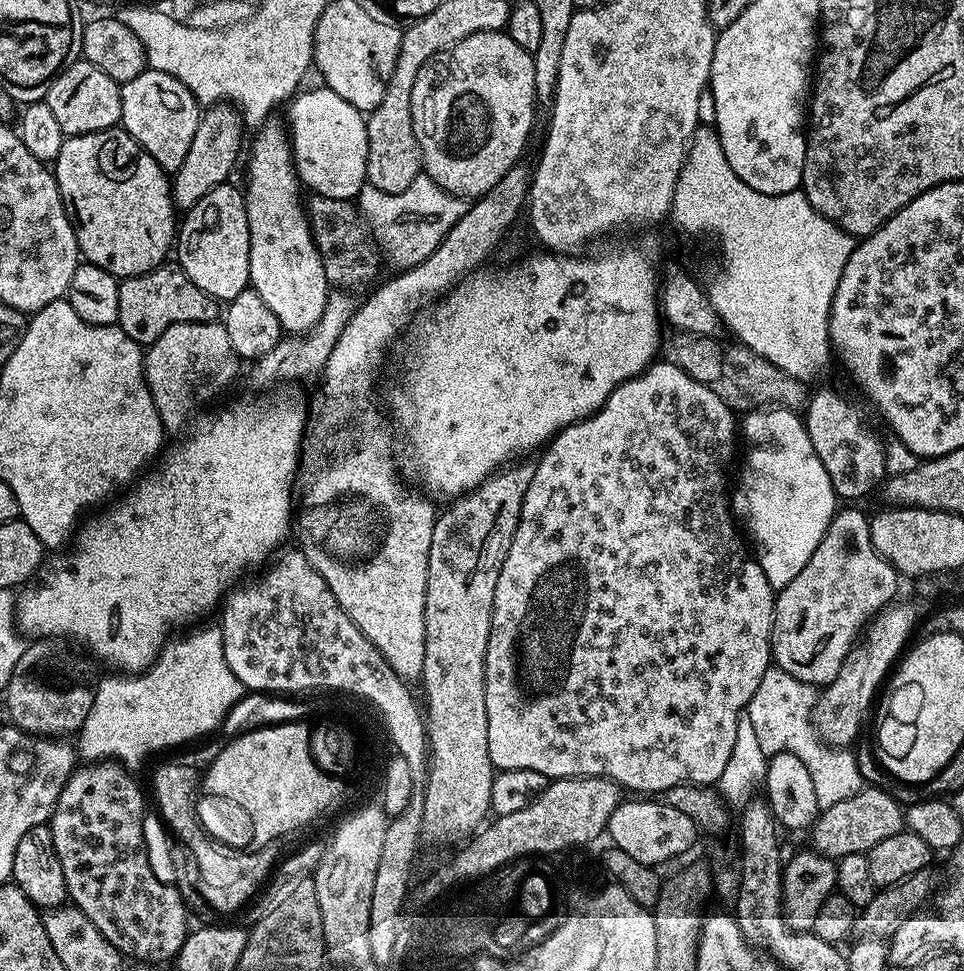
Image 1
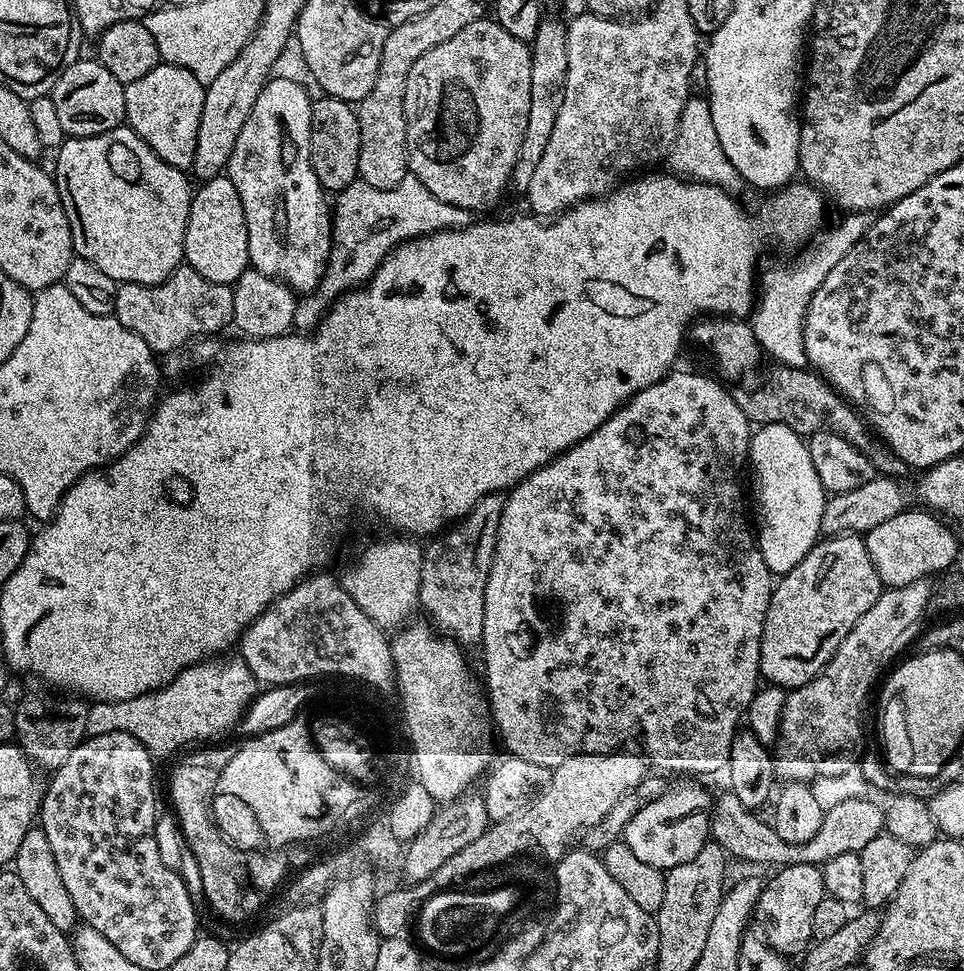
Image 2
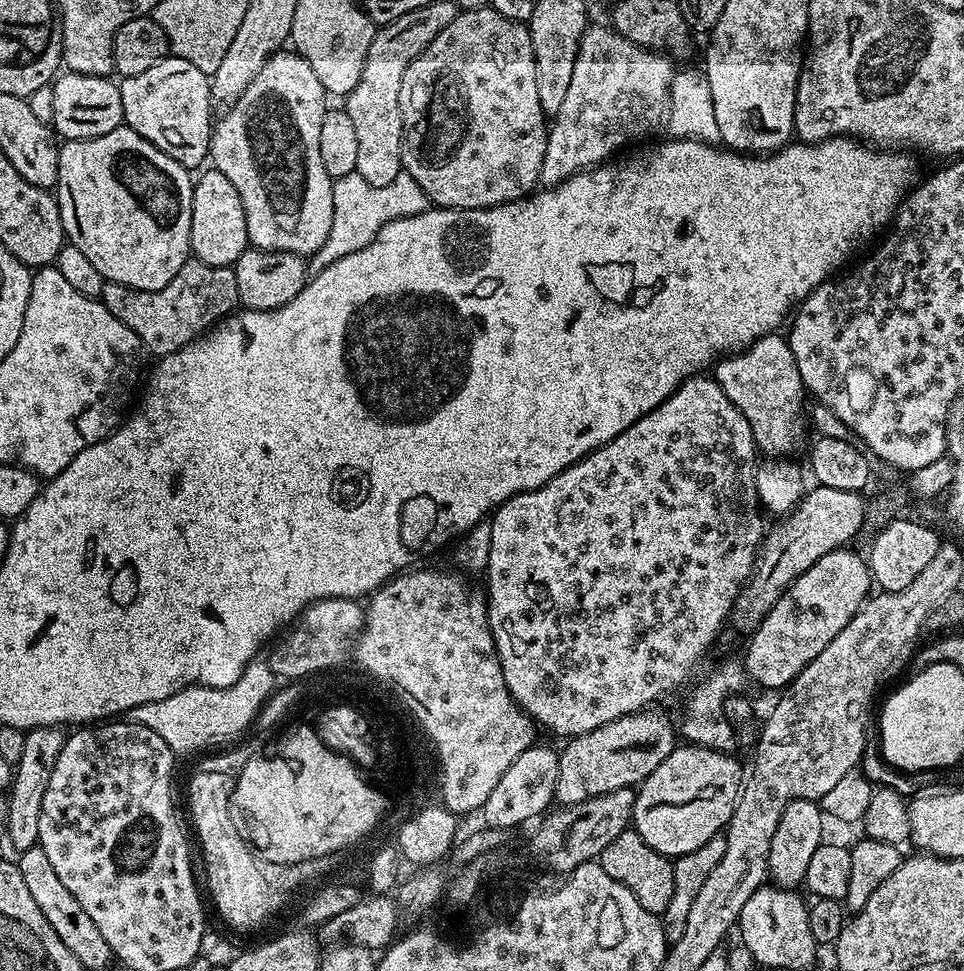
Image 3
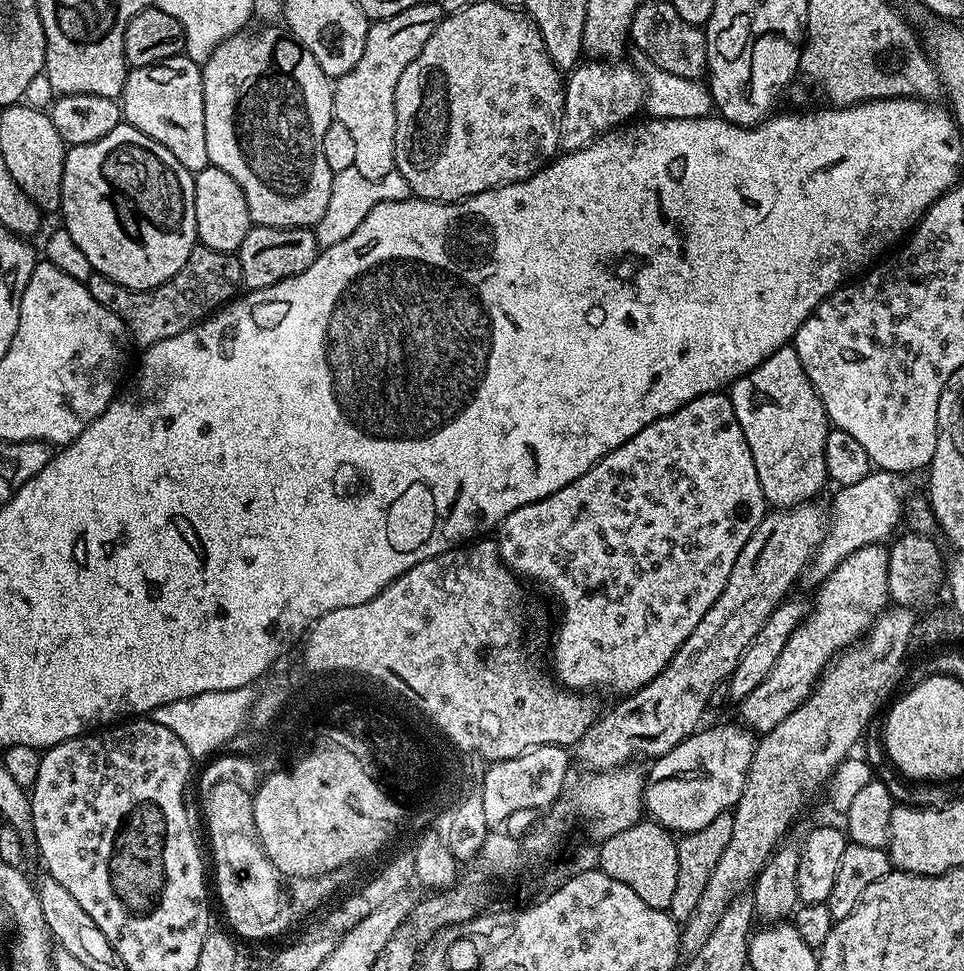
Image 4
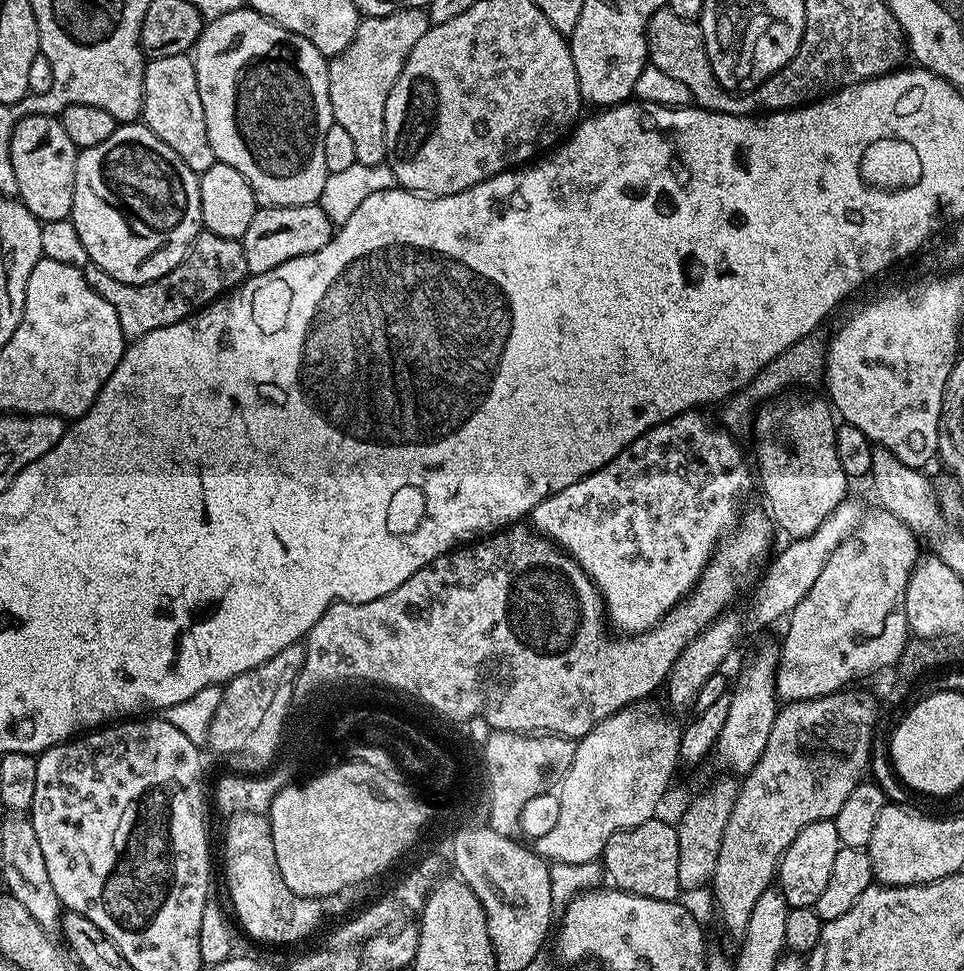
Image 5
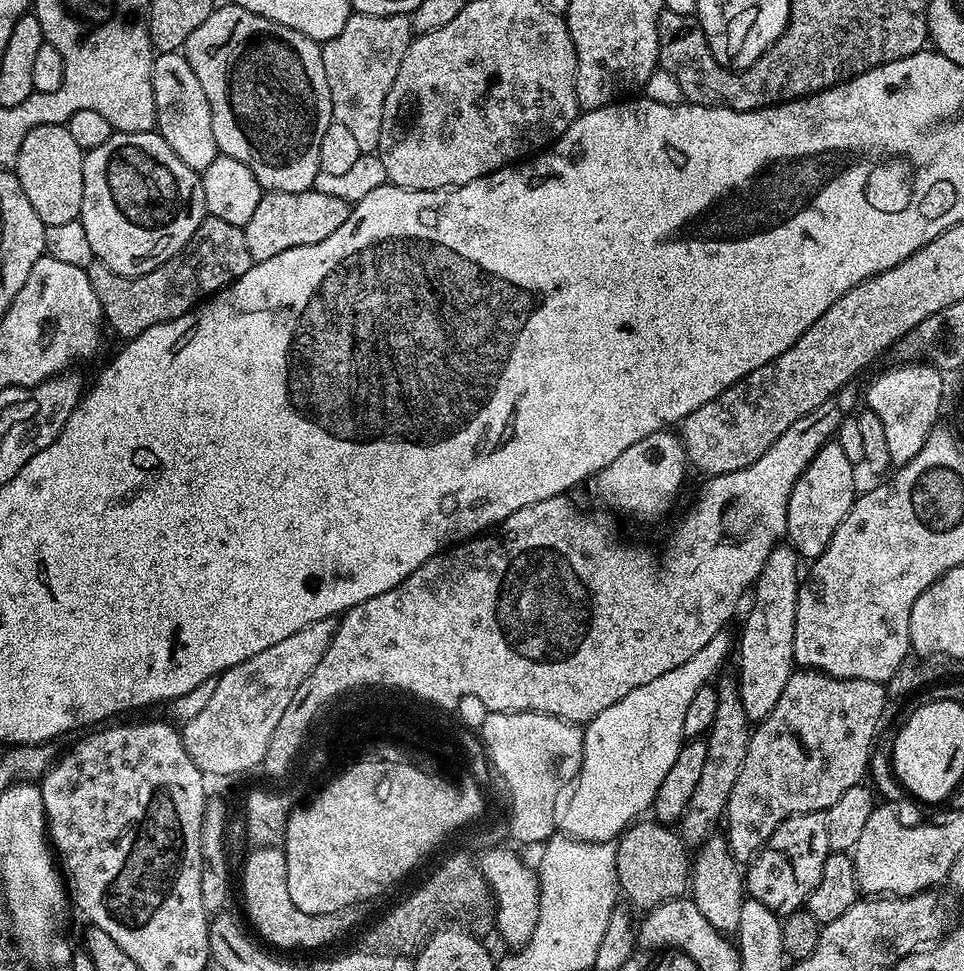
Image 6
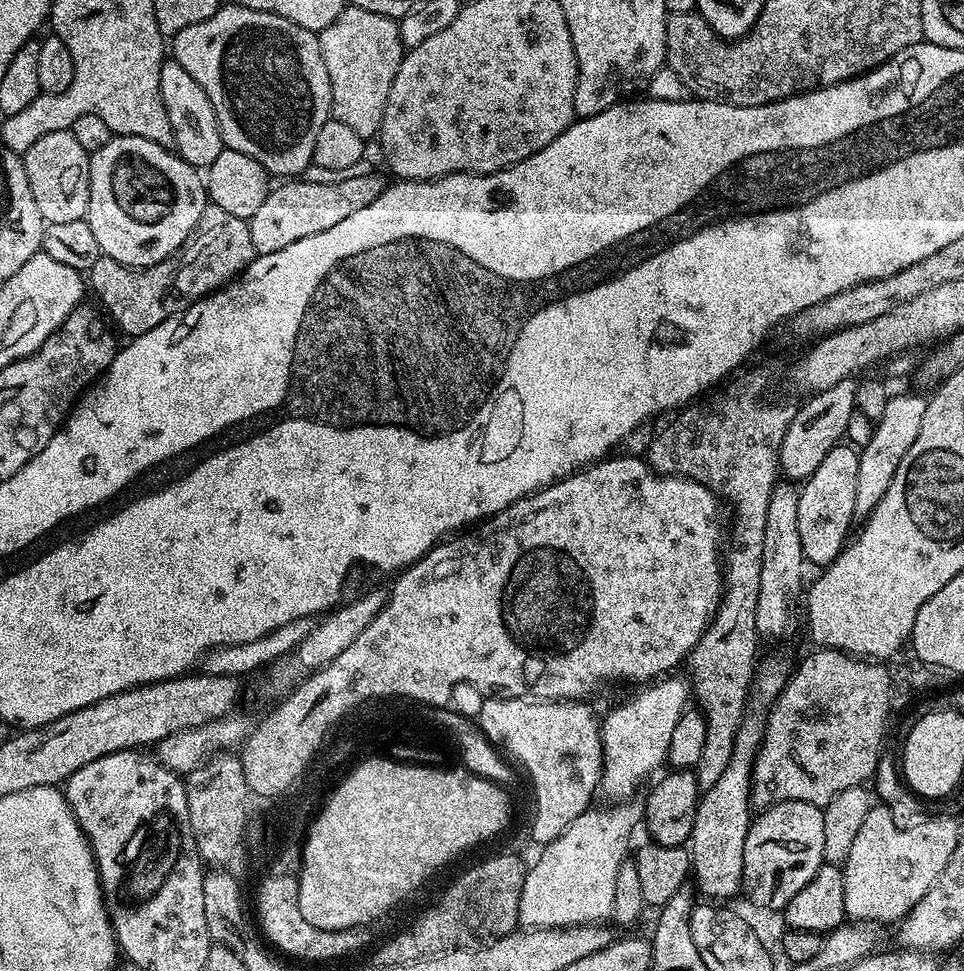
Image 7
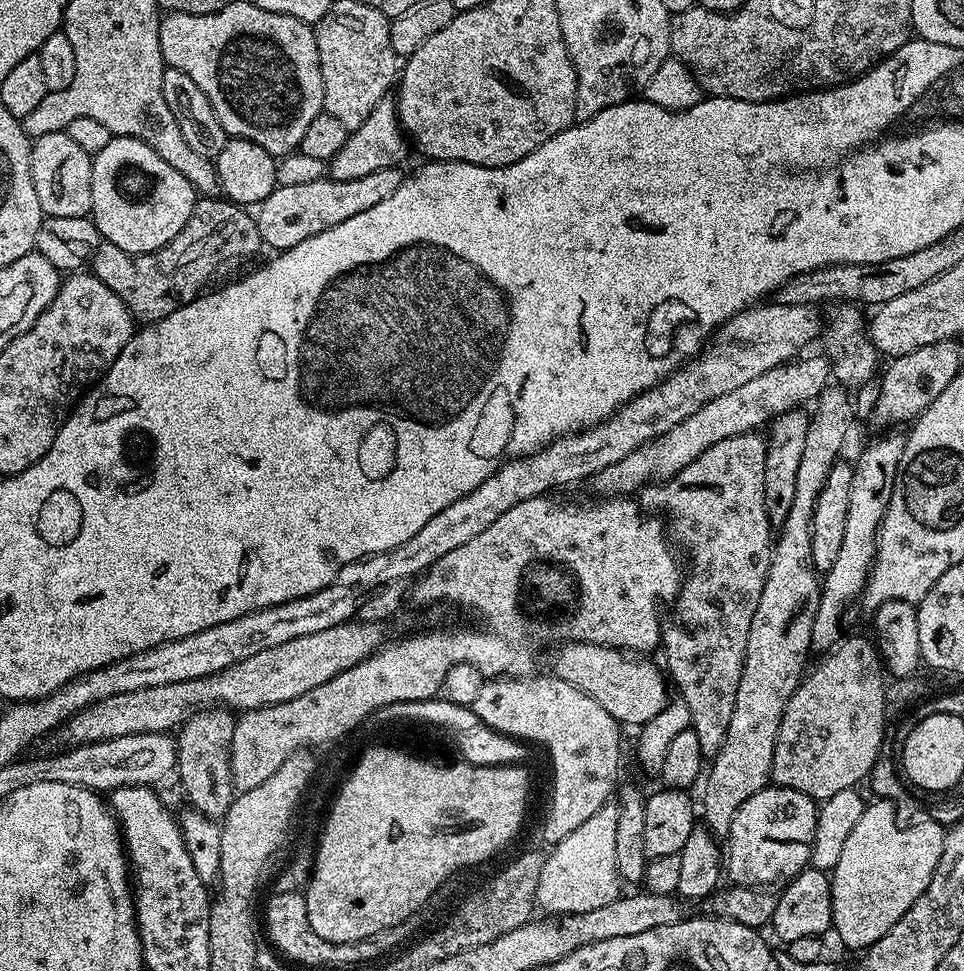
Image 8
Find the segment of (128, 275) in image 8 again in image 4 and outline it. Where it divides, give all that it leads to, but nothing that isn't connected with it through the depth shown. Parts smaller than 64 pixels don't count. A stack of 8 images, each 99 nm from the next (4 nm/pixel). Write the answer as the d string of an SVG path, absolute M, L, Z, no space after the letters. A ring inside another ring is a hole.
M197 246L193 248L190 258L186 258L186 266L182 266L182 270L178 270L178 274L174 274L174 278L162 282L157 288L147 288L141 292L135 292L132 288L127 288L106 278L101 272L93 272L86 283L94 302L106 306L106 310L110 310L110 314L118 317L135 343L137 340L140 346L147 346L154 342L162 342L162 338L174 338L174 334L182 334L182 330L190 330L201 320L208 319L213 312L223 308L241 291L244 279L239 255Z

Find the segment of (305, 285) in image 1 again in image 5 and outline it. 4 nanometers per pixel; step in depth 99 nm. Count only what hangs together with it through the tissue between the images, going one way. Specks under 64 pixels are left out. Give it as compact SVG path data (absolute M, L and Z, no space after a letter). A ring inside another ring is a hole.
M241 6L205 23L191 57L198 82L198 98L202 98L206 134L217 161L234 166L234 170L250 182L250 190L254 190L259 207L317 203L329 173L322 142L326 142L326 130L330 130L334 122L328 60L318 46L267 20L253 8Z

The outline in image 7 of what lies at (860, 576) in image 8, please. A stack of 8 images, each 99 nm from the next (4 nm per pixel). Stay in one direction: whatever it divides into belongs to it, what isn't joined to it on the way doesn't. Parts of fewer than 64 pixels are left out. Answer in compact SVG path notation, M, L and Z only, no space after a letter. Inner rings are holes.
M889 395L882 418L874 424L870 442L859 449L858 490L854 490L854 510L856 516L866 518L882 502L882 494L894 482L894 474L898 470L898 462L906 458L906 450L910 450L914 438L918 438L918 429L922 427L922 417L926 415L927 399L920 396Z

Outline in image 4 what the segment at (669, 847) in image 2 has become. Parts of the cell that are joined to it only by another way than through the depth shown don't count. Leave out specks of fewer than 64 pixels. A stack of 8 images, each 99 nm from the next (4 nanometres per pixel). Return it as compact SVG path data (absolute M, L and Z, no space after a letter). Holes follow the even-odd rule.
M720 724L717 728L701 727L678 746L674 746L674 750L651 761L652 769L647 769L644 781L644 807L651 819L673 834L683 834L702 830L714 818L718 818L718 814L735 809L746 786L750 762L758 743L757 737L747 727L736 724Z

